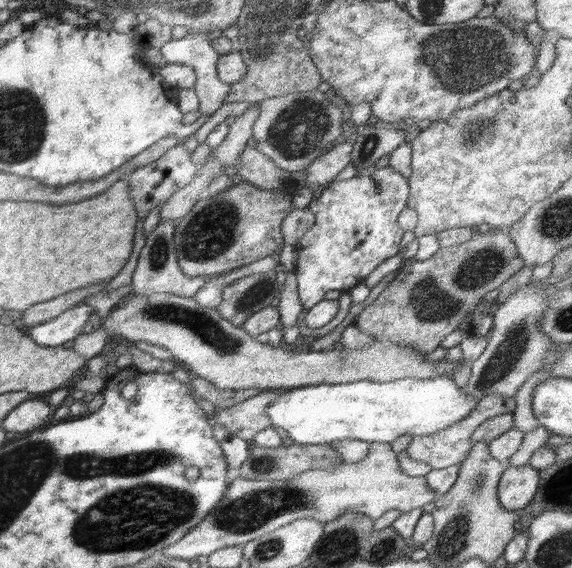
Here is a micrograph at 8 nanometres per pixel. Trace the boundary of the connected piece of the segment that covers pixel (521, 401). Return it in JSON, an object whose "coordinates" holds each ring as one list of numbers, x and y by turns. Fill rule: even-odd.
{"coordinates":[[540,370,533,372,533,374,526,379,522,387,518,389,515,399,516,405,512,412,514,420,514,428,519,429,522,433,528,433,535,430,539,426,539,421,533,414,531,406,532,394,539,383,542,383,549,375]]}

